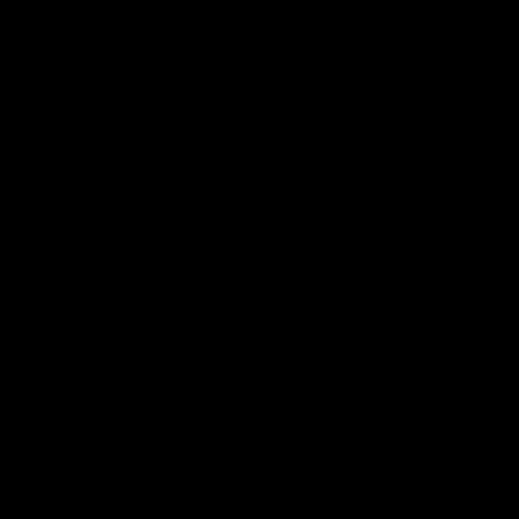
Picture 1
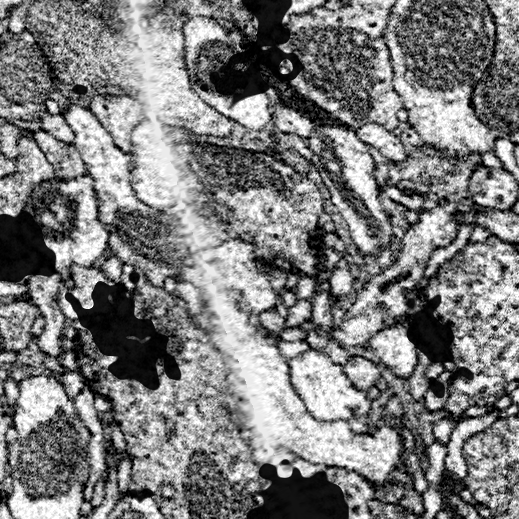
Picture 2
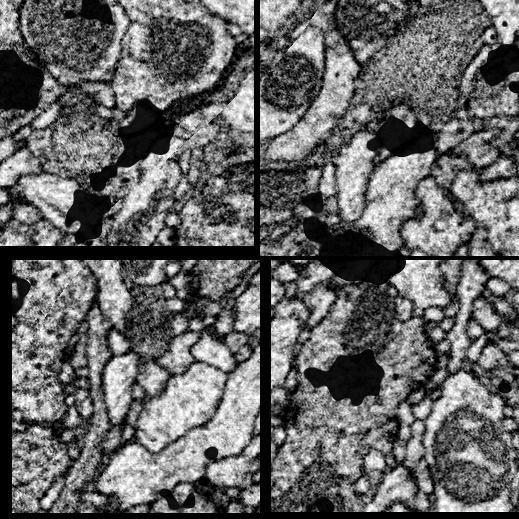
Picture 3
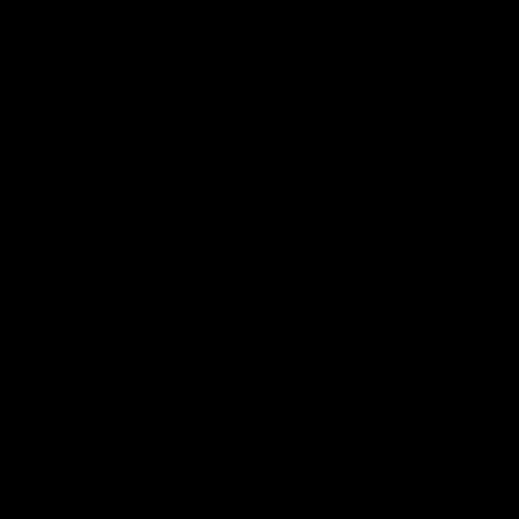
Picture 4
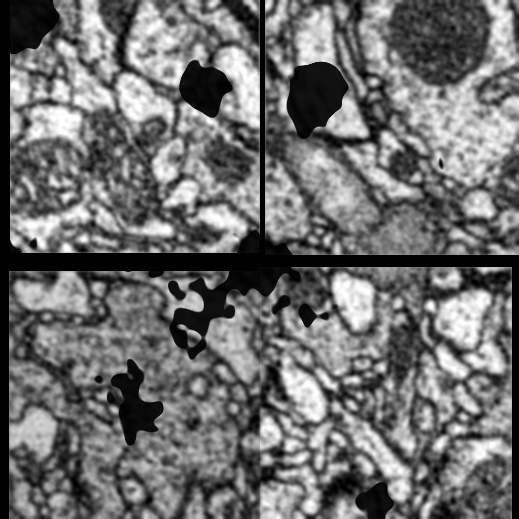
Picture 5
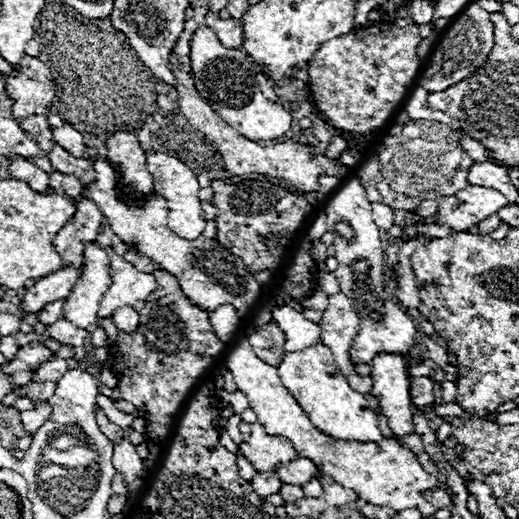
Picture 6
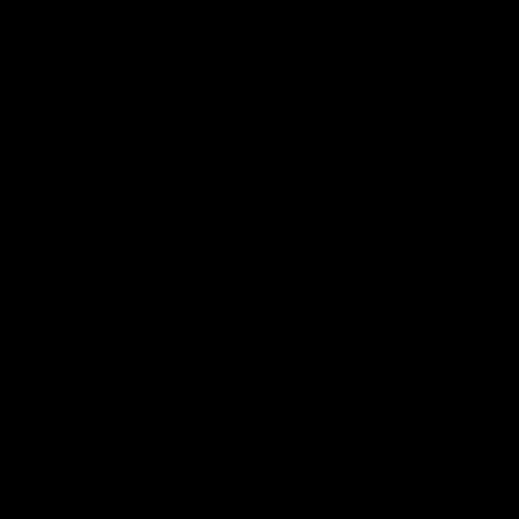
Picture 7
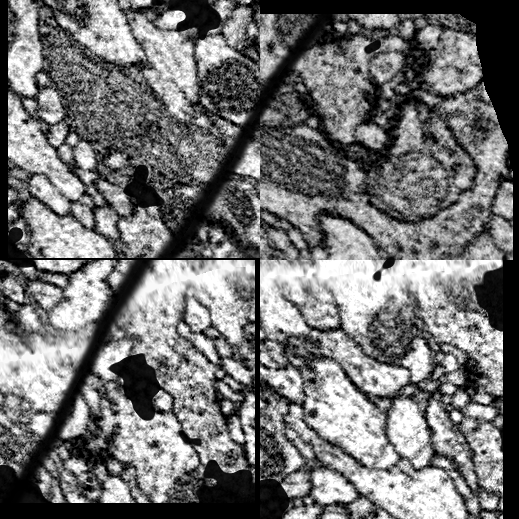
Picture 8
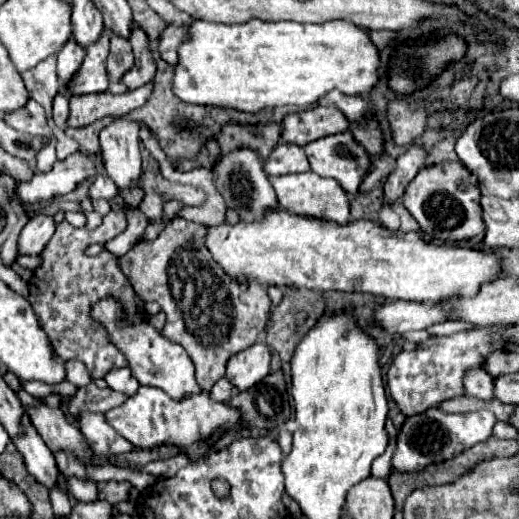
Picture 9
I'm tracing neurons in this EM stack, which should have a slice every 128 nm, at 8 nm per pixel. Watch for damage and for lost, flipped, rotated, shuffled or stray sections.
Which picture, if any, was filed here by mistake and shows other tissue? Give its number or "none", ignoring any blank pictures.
9

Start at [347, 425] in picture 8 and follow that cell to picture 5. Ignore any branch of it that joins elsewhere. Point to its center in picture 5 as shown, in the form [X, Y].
[304, 393]

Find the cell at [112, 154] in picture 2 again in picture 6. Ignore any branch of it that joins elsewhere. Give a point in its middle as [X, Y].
[211, 275]

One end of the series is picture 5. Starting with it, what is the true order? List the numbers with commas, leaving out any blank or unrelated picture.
5, 2, 3, 6, 8

